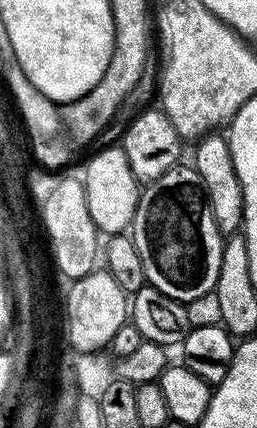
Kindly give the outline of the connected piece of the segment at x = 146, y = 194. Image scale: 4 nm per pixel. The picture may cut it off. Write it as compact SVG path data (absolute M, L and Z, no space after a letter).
M175 167L169 169L160 179L149 182L139 192L134 220L128 229L136 243L136 251L140 251L140 263L144 263L146 280L156 286L164 295L183 303L198 301L219 288L218 276L224 273L222 268L222 251L224 248L223 234L218 232L212 219L207 202L204 200L204 190L198 180L198 170L193 167Z

